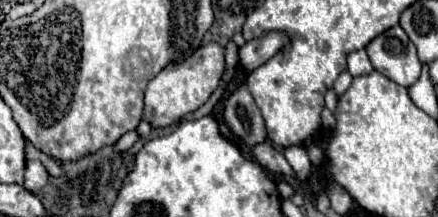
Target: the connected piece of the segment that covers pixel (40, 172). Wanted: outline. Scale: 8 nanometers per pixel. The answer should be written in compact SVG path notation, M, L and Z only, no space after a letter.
M39 160L27 162L27 168L25 168L25 188L29 192L37 194L47 182L49 182L49 174L47 174L45 166Z

